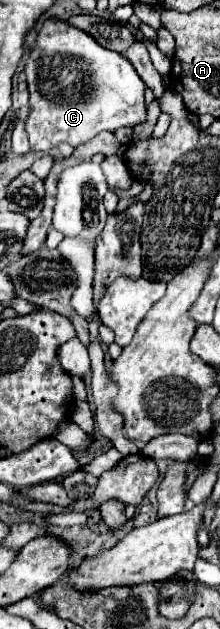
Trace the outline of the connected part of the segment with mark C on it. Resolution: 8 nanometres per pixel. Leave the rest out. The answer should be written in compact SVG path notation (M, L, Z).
M48 19L38 33L38 41L30 51L30 59L24 67L28 91L30 91L30 113L26 121L26 133L32 151L50 151L60 143L70 143L72 147L92 141L102 131L116 131L120 127L134 127L146 119L144 91L146 85L140 75L132 69L132 63L110 49L100 47L88 33L70 27L66 21Z

